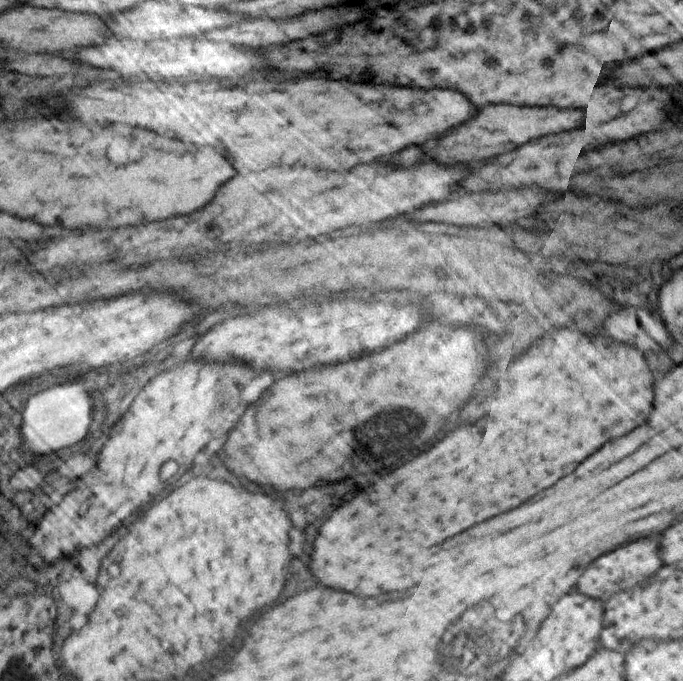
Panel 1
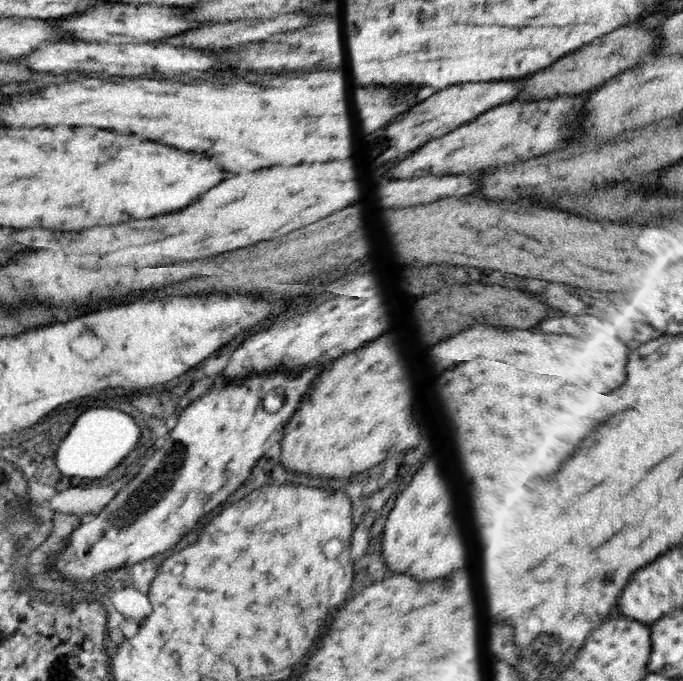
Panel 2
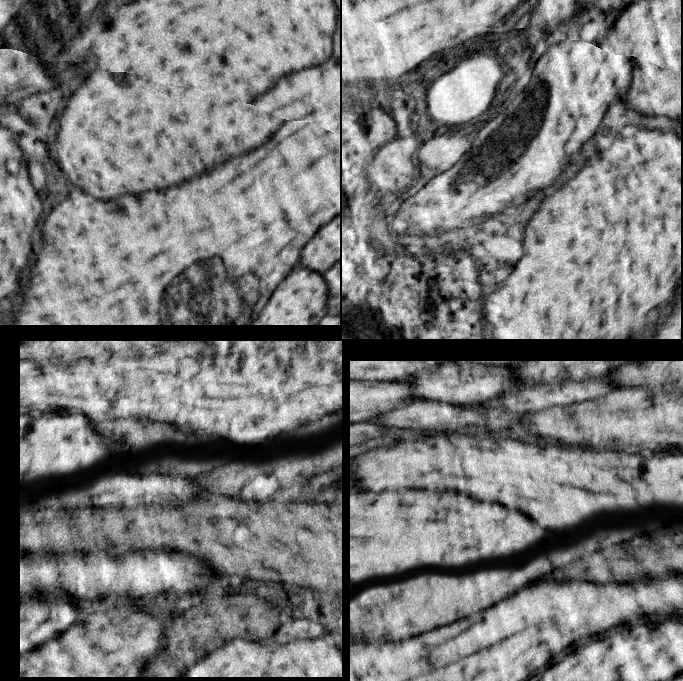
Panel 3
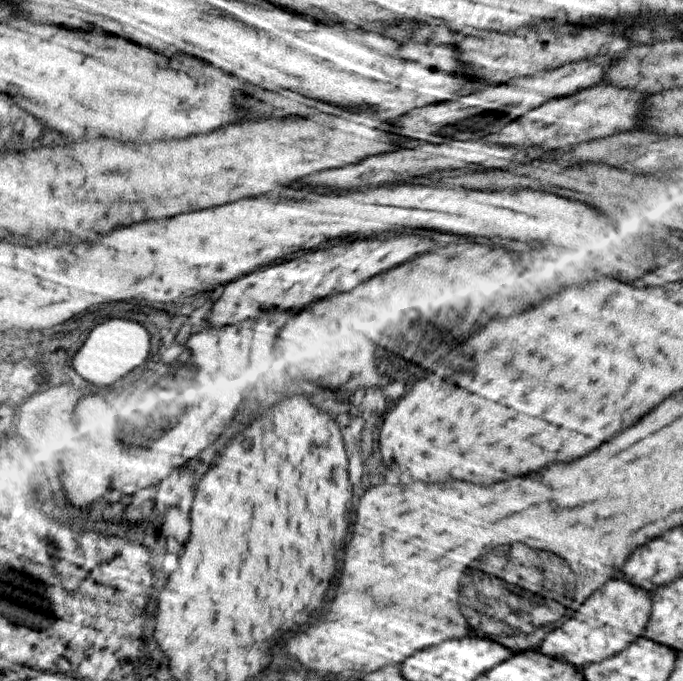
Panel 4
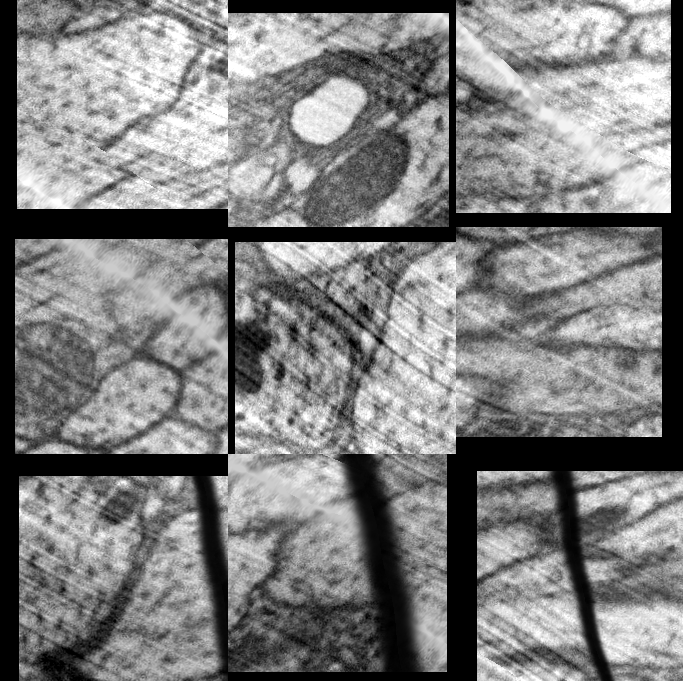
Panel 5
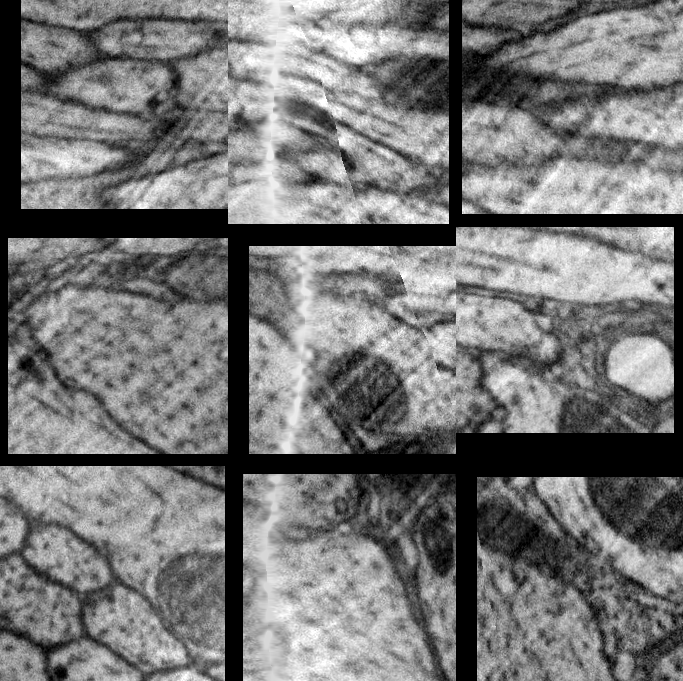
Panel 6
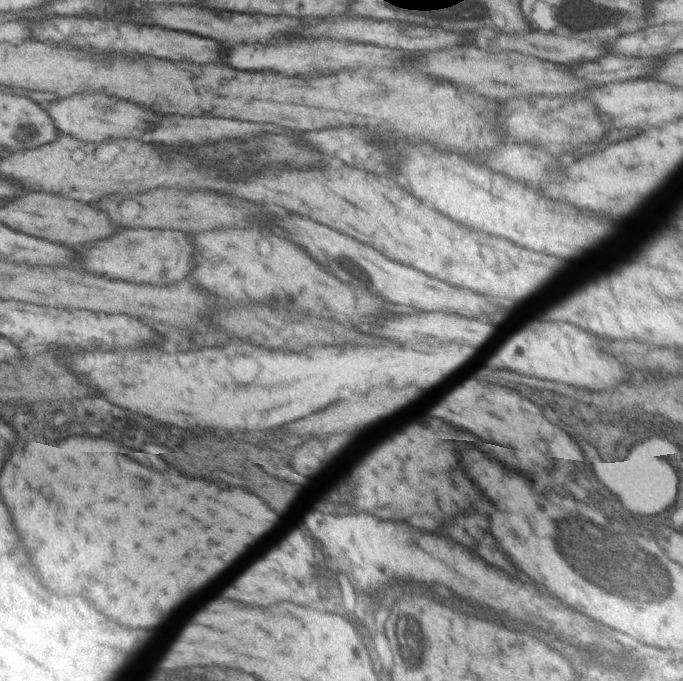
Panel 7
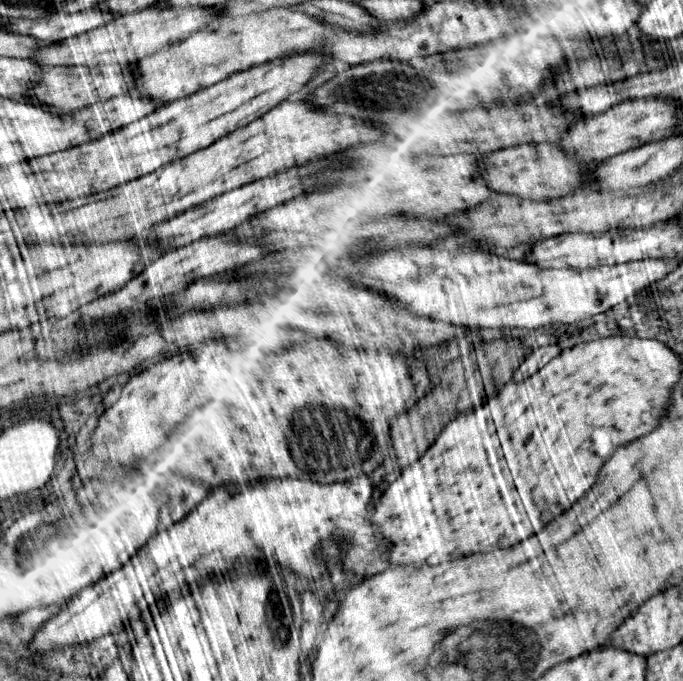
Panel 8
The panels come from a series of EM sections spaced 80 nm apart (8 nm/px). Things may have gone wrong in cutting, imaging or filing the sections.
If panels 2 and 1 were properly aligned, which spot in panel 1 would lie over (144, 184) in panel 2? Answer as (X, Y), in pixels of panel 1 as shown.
(154, 183)

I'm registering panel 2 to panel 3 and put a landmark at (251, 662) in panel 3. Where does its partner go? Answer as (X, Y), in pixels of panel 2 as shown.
(493, 347)

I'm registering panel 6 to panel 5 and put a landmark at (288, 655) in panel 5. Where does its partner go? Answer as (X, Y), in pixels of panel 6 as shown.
(491, 532)

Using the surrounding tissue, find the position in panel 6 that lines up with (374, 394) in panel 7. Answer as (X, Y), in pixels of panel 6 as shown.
(375, 270)

